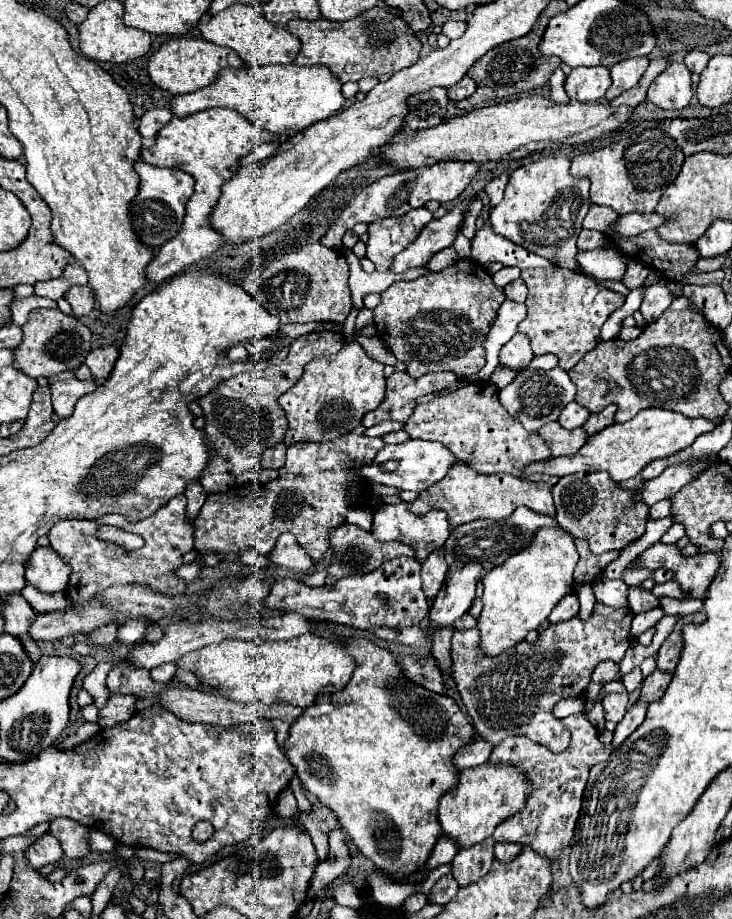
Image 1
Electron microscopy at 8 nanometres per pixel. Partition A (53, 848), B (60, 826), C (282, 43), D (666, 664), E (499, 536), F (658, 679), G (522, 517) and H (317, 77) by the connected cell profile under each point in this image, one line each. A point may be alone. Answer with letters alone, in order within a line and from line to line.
A
B
C
D
E G
F
H

